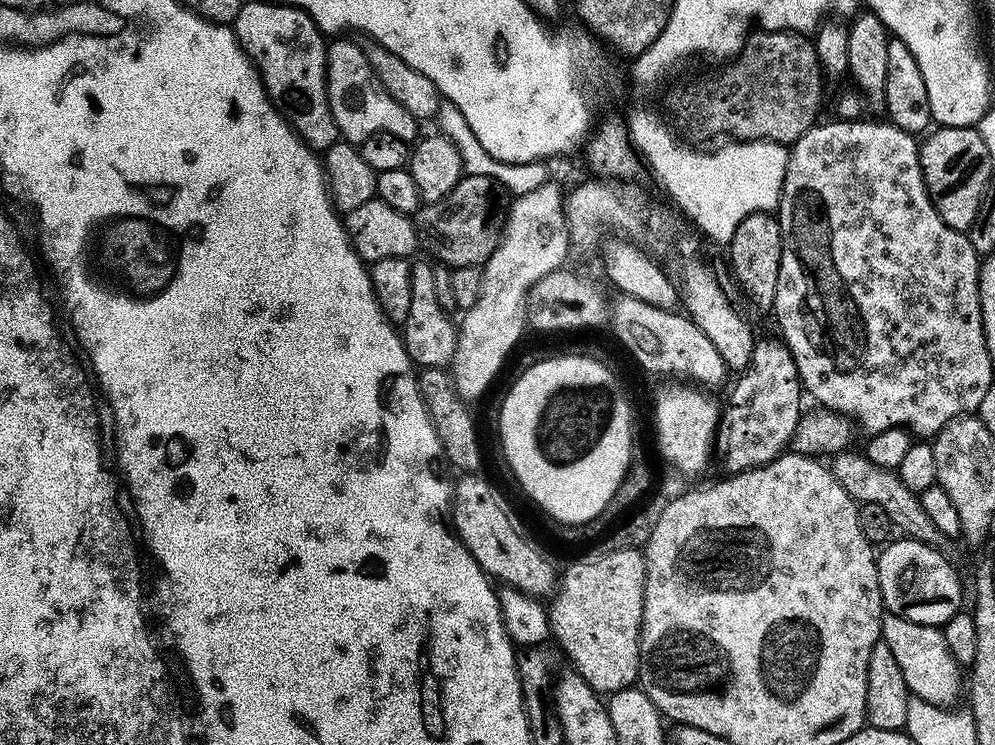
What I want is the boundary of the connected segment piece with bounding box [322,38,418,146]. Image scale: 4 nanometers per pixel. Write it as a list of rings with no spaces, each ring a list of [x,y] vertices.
[[[336,38],[336,40],[327,45],[324,54],[324,67],[322,69],[322,88],[328,91],[326,95],[326,107],[332,112],[332,121],[336,123],[337,133],[347,143],[355,144],[357,146],[364,143],[366,140],[373,138],[391,138],[401,142],[410,142],[417,139],[416,127],[418,121],[411,116],[406,109],[399,105],[387,93],[387,90],[380,84],[379,78],[375,76],[374,70],[368,61],[365,49],[359,48],[356,44],[351,44],[348,38]]]

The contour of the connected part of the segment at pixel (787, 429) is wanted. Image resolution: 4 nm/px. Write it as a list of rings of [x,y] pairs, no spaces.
[[[774,338],[753,345],[745,374],[736,378],[737,382],[721,411],[714,456],[727,475],[747,472],[776,460],[791,443],[803,413],[804,392],[797,364],[783,339]]]

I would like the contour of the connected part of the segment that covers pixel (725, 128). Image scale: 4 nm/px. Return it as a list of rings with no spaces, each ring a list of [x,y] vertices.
[[[763,30],[753,31],[751,35],[749,35],[747,39],[745,39],[743,48],[741,48],[740,51],[736,53],[734,59],[731,62],[725,63],[721,68],[724,69],[721,70],[720,76],[708,76],[705,78],[705,80],[698,81],[697,84],[688,84],[685,86],[684,89],[681,90],[681,92],[676,92],[673,94],[672,97],[669,98],[668,108],[670,111],[672,111],[673,118],[676,119],[677,125],[675,124],[675,127],[677,129],[679,129],[678,127],[680,127],[682,131],[689,132],[689,134],[692,136],[724,136],[720,138],[727,138],[729,141],[732,142],[743,142],[745,140],[769,140],[770,142],[774,142],[775,144],[791,146],[796,143],[796,140],[798,138],[802,138],[802,134],[806,134],[806,130],[808,128],[811,128],[813,124],[817,123],[818,116],[816,116],[816,110],[820,106],[820,84],[822,85],[822,75],[820,69],[817,67],[815,46],[813,44],[813,41],[809,39],[807,35],[801,34],[799,32],[789,32],[789,31],[786,32],[766,32]]]

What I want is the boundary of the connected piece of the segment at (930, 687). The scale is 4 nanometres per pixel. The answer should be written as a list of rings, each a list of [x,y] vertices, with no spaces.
[[[888,612],[880,621],[880,633],[881,639],[886,642],[890,650],[893,651],[894,658],[897,659],[911,695],[945,708],[955,703],[953,701],[957,698],[959,692],[962,692],[962,684],[960,688],[962,668],[948,651],[944,633],[937,625],[910,622],[908,619]]]

